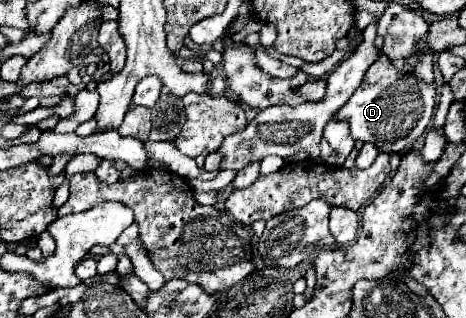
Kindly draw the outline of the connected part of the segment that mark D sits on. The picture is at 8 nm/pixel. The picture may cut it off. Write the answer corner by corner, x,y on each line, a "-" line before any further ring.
380,53
380,57
368,67
362,85
354,91
348,103
338,109
334,117
348,121
354,139
374,143
384,153
398,153
416,141
430,125
430,117
434,115
436,105
434,95
434,85
426,85
412,75
400,75
392,61

